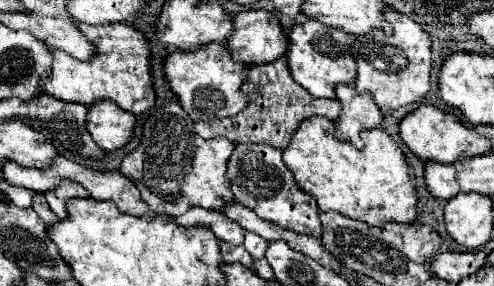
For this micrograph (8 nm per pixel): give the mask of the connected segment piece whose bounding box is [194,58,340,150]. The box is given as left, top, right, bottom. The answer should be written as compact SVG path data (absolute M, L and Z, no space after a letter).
M278 58L276 62L252 66L248 70L248 82L244 90L252 96L252 102L248 104L248 108L238 112L236 118L224 118L210 124L194 122L194 132L204 140L224 136L234 144L268 144L284 150L288 146L288 140L292 140L292 132L296 132L296 128L306 118L326 116L330 120L336 120L336 116L340 116L340 102L316 98L304 92L304 88L300 88L300 84L292 80L292 74L288 72L288 60L284 58Z

